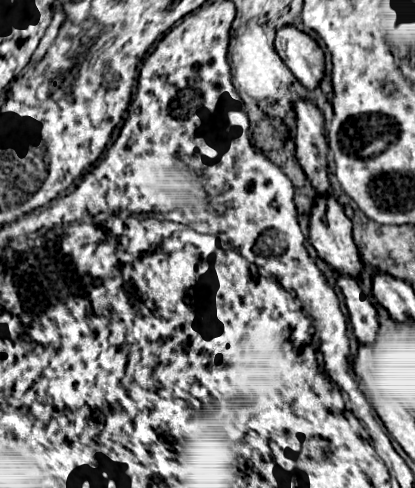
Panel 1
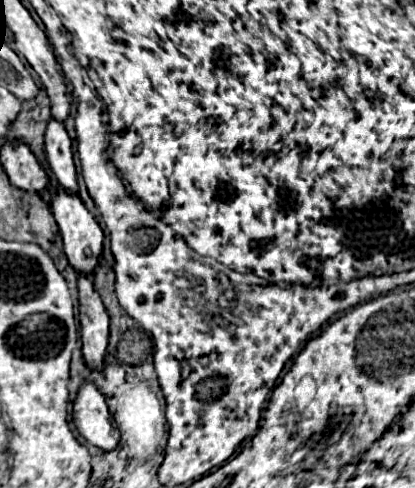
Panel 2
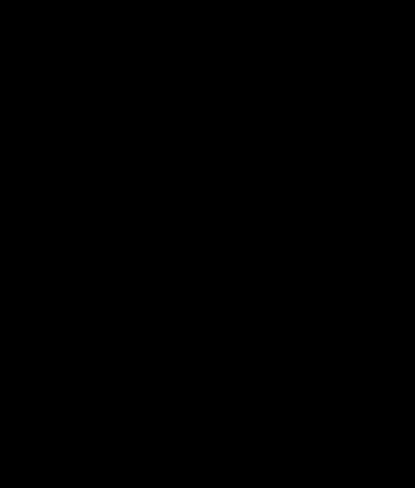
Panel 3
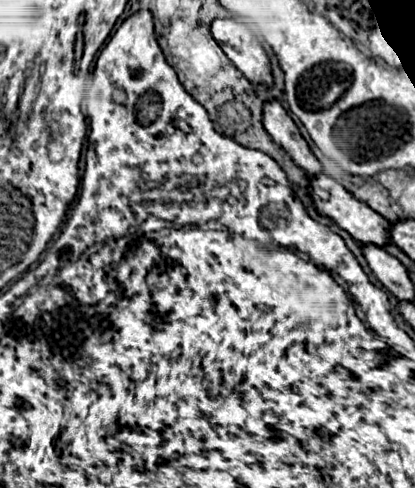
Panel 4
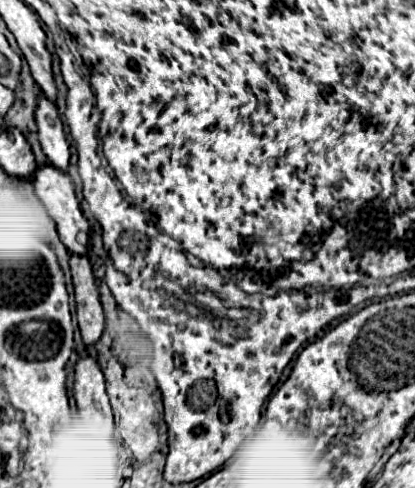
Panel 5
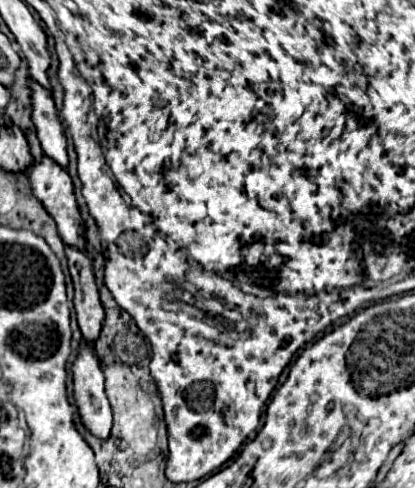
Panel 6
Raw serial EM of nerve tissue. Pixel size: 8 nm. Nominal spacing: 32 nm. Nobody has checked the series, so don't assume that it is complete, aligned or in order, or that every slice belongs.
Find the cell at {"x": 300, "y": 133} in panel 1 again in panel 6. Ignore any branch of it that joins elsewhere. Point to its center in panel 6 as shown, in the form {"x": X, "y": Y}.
{"x": 90, "y": 311}

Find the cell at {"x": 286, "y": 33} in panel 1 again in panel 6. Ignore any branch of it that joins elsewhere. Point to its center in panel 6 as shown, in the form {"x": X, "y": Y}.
{"x": 88, "y": 377}

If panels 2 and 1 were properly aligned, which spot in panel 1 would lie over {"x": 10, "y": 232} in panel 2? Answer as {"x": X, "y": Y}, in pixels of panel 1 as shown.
{"x": 405, "y": 236}

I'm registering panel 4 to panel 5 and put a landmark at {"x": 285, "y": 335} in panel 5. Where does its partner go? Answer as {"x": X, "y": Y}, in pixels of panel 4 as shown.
{"x": 99, "y": 195}

